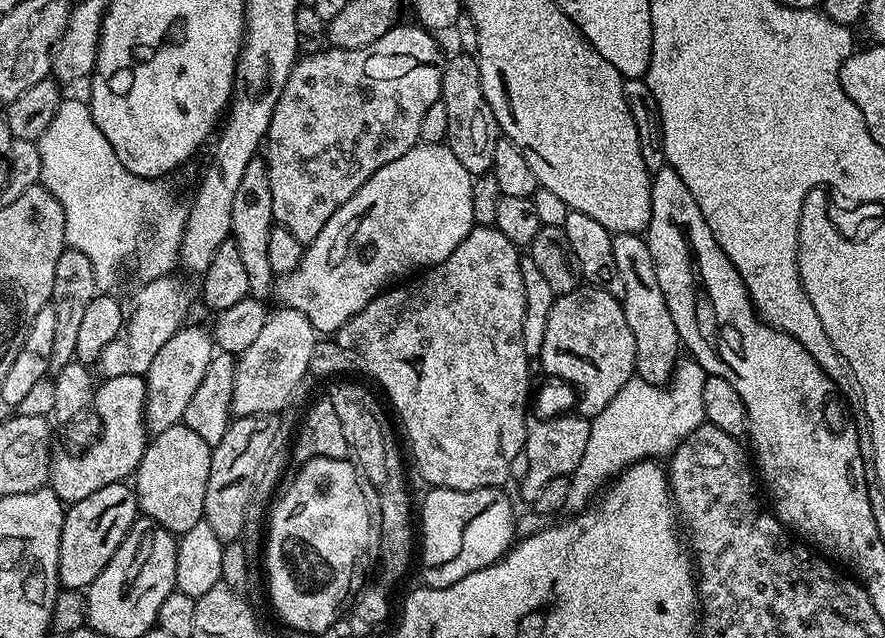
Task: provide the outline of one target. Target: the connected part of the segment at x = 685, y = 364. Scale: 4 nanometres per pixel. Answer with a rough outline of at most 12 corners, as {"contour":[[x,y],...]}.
{"contour":[[702,365],[639,378],[591,417],[570,477],[583,510],[639,460],[671,457],[705,423]]}

